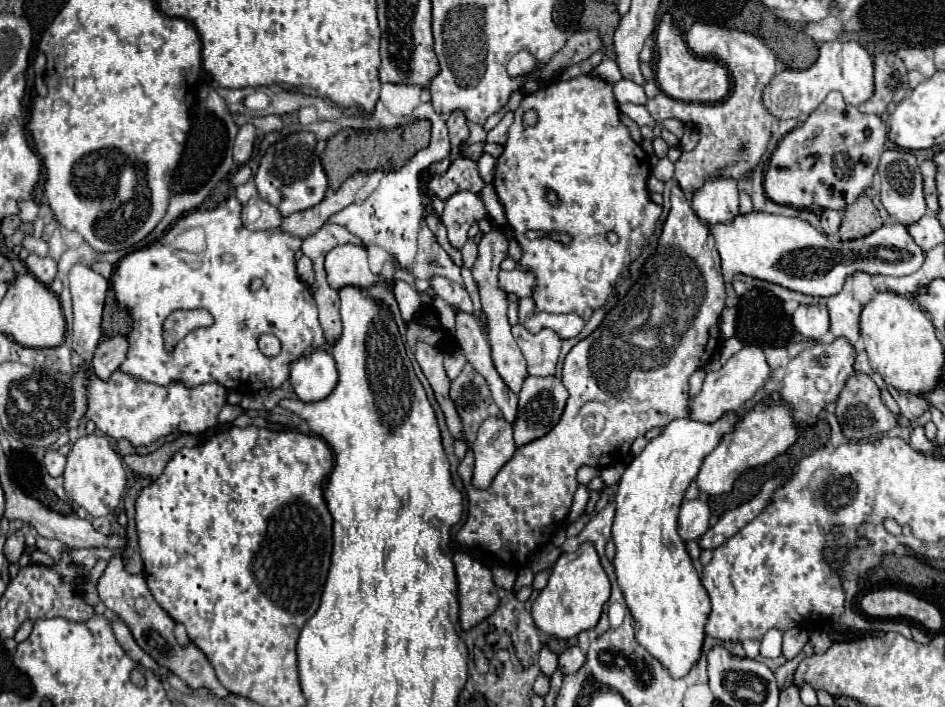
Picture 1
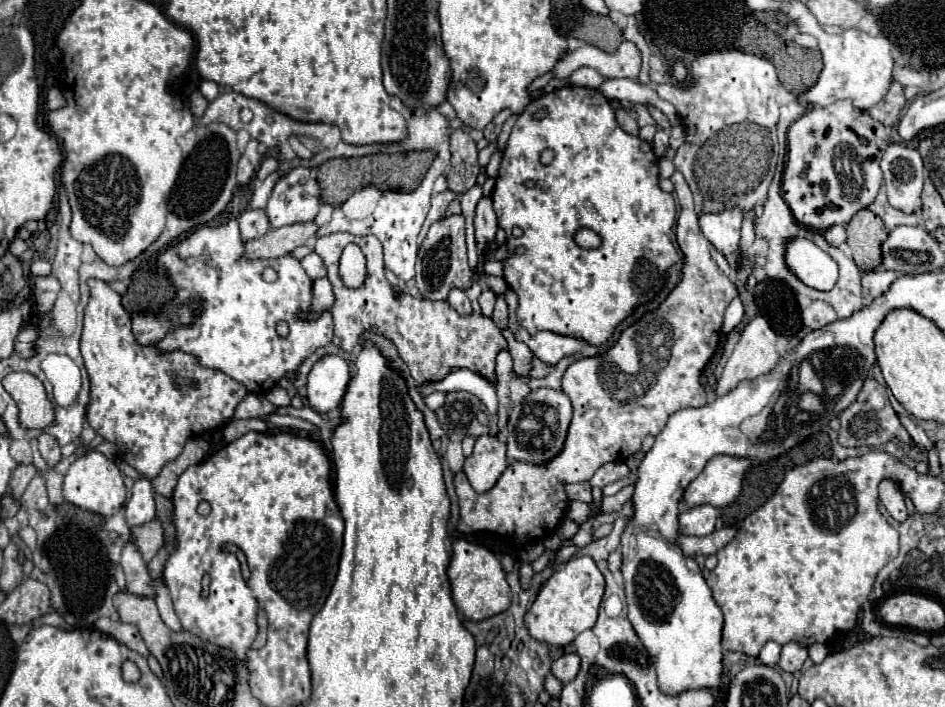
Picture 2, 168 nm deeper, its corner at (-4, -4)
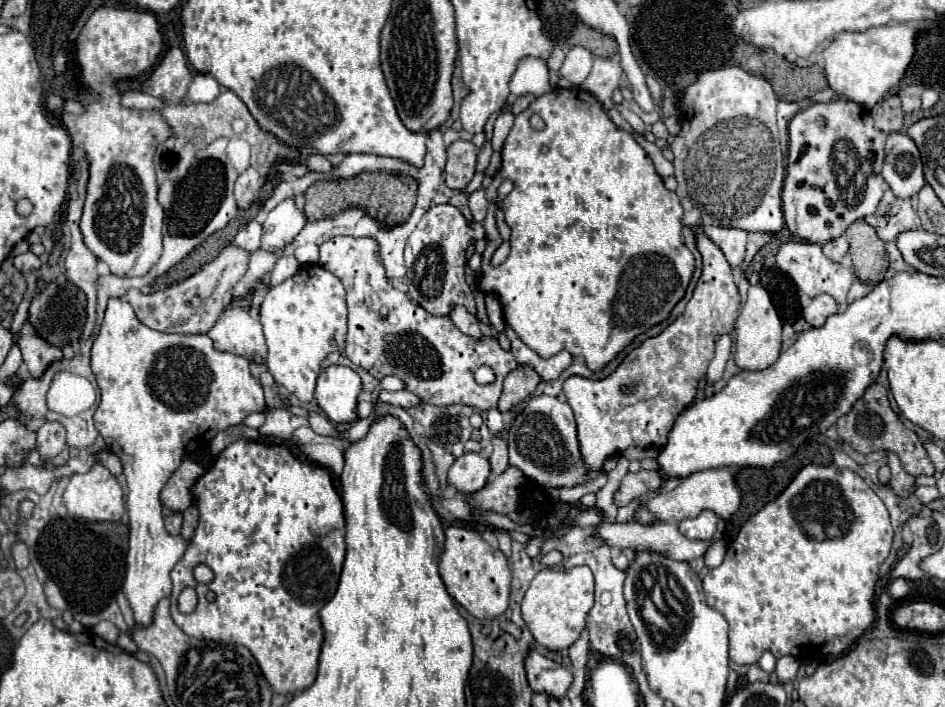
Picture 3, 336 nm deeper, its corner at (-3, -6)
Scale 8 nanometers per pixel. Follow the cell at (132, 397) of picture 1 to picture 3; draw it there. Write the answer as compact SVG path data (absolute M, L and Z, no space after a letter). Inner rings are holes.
M109 298L107 302L103 324L91 346L91 370L101 390L101 400L93 416L95 428L103 436L107 448L119 456L129 486L129 548L125 556L127 572L123 592L133 608L135 622L149 624L157 602L171 596L169 572L187 548L185 540L165 532L159 492L163 490L169 476L179 468L185 454L209 444L215 434L227 430L229 426L241 424L251 412L263 412L263 388L251 376L247 358L229 352L217 352L207 334L183 336L151 330L137 320L131 304L125 298Z

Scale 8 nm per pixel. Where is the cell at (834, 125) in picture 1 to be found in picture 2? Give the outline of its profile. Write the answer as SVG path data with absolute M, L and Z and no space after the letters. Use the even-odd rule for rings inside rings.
M838 100L830 106L814 106L788 128L788 162L782 178L782 196L796 222L810 230L828 230L834 224L848 224L858 210L868 208L882 184L880 158L890 144L886 126L868 116L866 110L852 106L850 100Z

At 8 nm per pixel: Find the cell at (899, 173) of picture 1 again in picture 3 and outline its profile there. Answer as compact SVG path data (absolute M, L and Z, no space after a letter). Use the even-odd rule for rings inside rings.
M901 132L889 134L885 146L883 180L897 198L913 198L925 184L923 164L915 142Z

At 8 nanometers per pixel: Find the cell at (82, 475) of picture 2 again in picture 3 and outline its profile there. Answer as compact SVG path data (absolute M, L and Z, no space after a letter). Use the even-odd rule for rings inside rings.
M93 464L91 470L85 474L73 474L69 478L65 492L63 492L63 502L65 502L71 516L83 518L83 520L117 522L125 512L123 490L121 490L117 478L103 464Z

